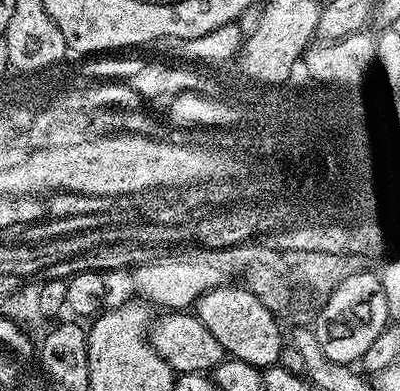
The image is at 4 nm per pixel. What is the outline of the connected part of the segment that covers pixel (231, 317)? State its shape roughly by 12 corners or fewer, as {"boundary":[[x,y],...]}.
{"boundary":[[248,286],[212,287],[195,314],[226,356],[281,362],[282,324]]}

